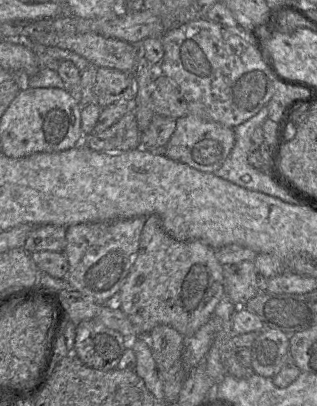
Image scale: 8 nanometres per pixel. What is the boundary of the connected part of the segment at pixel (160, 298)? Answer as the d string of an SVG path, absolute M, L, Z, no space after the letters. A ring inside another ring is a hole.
M158 215L145 217L138 251L115 301L132 322L136 337L147 338L151 330L161 324L171 326L183 336L192 336L210 320L224 293L224 267L217 260L215 249L200 240L178 241L165 232Z

